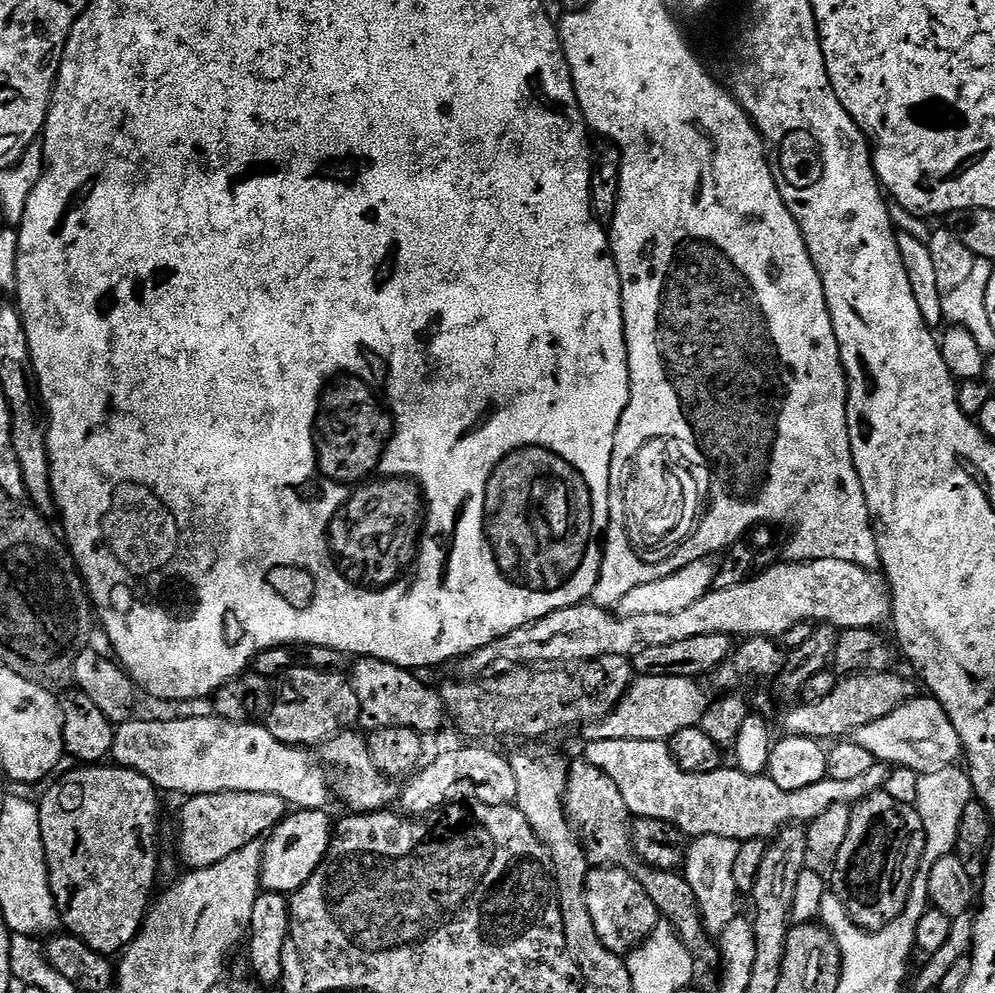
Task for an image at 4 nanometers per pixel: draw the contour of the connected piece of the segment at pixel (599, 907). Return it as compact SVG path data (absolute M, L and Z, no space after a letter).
M592 868L582 895L602 946L614 954L627 957L656 929L658 913L654 902L650 902L650 894L642 890L642 882L638 882L638 878L625 868Z

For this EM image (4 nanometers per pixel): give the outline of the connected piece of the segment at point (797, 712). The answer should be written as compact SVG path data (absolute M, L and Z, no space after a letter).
M889 670L873 676L849 676L841 679L830 698L822 698L822 702L813 704L801 703L800 708L790 709L784 716L783 731L789 736L809 736L811 740L821 742L851 737L862 726L878 722L878 718L886 718L886 714L898 710L898 706L913 699L911 682L896 674Z

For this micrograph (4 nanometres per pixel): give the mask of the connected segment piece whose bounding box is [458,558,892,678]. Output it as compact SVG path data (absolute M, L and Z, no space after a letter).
M838 558L780 563L773 563L750 582L742 582L742 586L730 586L730 590L713 587L688 609L678 610L678 614L622 616L591 602L563 608L463 657L458 664L459 675L480 678L493 670L501 673L517 666L572 666L606 654L631 658L650 646L670 646L670 642L686 642L686 638L702 638L706 634L779 638L799 624L833 624L838 630L879 629L880 623L889 619L890 593L875 571Z

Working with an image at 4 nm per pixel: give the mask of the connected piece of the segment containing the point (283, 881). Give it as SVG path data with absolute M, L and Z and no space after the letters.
M285 818L272 829L264 845L264 857L260 867L260 882L263 891L296 892L314 874L317 866L324 861L329 846L332 845L333 821L291 820Z

